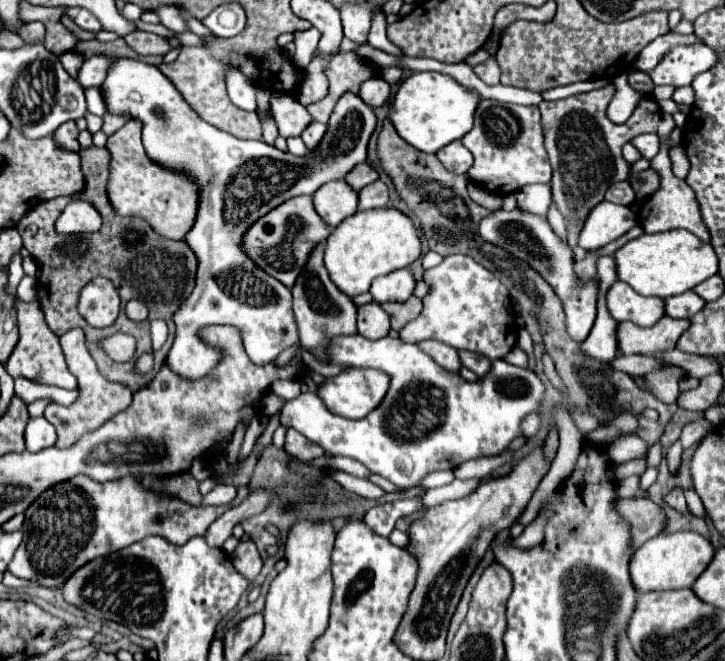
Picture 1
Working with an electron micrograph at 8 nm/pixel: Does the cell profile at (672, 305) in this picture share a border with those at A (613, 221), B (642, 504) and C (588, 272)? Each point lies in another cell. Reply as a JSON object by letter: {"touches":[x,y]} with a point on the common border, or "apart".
{"A":"apart","B":"apart","C":"apart"}

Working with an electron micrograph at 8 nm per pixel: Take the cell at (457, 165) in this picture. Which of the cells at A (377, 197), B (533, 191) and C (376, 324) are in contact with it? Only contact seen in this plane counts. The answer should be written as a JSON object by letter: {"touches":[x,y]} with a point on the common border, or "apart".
{"A":"apart","B":"apart","C":"apart"}

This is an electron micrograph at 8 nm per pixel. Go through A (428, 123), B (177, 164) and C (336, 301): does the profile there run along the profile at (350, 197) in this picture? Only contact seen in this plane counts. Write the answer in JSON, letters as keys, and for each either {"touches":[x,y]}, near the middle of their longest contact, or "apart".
{"A":"apart","B":{"touches":[326,182]},"C":"apart"}

